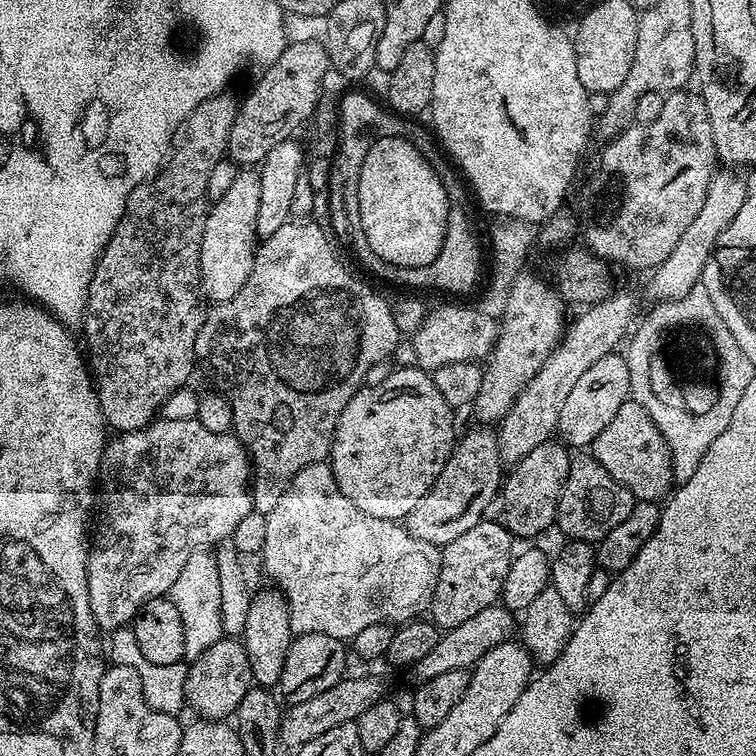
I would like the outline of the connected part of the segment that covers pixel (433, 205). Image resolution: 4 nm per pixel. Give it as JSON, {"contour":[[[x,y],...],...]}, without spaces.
{"contour":[[[402,137],[382,138],[370,146],[369,153],[366,154],[366,160],[362,164],[361,178],[358,183],[358,210],[361,212],[362,230],[365,231],[366,242],[370,246],[370,250],[387,263],[393,264],[395,267],[424,267],[430,266],[440,256],[440,251],[442,250],[444,239],[447,238],[450,225],[449,198],[442,186],[442,182],[438,178],[435,167],[418,152],[409,139]]]}

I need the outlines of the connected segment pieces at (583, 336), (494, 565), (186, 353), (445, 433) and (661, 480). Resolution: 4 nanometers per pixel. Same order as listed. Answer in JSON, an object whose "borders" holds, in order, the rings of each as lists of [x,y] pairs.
{"borders":[[[[619,292],[609,296],[601,304],[585,307],[581,311],[584,313],[573,324],[571,321],[566,339],[520,392],[519,398],[498,428],[500,456],[505,465],[515,466],[537,446],[549,443],[557,435],[562,408],[566,406],[566,398],[573,393],[578,378],[582,378],[582,374],[586,374],[590,366],[602,362],[602,358],[613,355],[619,349],[616,347],[623,342],[624,335],[626,340],[633,331],[641,315],[640,300],[632,292]]],[[[485,518],[474,530],[454,538],[454,542],[443,545],[440,554],[440,576],[436,580],[436,590],[432,593],[431,619],[441,629],[447,630],[474,618],[492,604],[500,600],[500,592],[506,582],[506,574],[512,565],[514,537],[499,519]]],[[[228,94],[213,96],[193,112],[170,153],[166,167],[143,193],[145,196],[141,195],[124,213],[124,219],[96,263],[82,329],[88,335],[86,352],[90,357],[100,408],[104,412],[104,423],[109,429],[117,428],[117,433],[138,432],[152,424],[165,399],[181,391],[196,368],[196,339],[204,328],[209,308],[200,286],[200,271],[202,238],[210,211],[210,174],[214,166],[225,159],[231,127],[237,115],[238,104]]],[[[419,366],[411,367],[400,368],[397,372],[390,373],[381,384],[376,384],[373,388],[365,386],[356,392],[354,398],[346,406],[346,410],[340,412],[340,421],[336,427],[336,436],[332,439],[332,454],[330,457],[332,473],[342,490],[342,494],[346,494],[346,498],[350,498],[350,502],[354,502],[354,506],[358,506],[358,510],[362,510],[374,518],[395,520],[397,522],[407,518],[416,509],[418,504],[422,502],[422,498],[426,498],[429,490],[436,485],[438,478],[442,474],[442,470],[446,466],[446,462],[452,456],[452,450],[455,448],[458,439],[456,424],[452,421],[454,410],[448,405],[446,398],[442,398],[442,394],[438,394],[438,390],[434,386],[429,373]]],[[[629,398],[620,407],[610,426],[606,426],[606,430],[602,430],[602,434],[598,434],[598,438],[591,444],[590,452],[598,463],[610,470],[613,478],[632,492],[637,501],[660,502],[673,491],[674,453],[669,437],[635,399]]]]}

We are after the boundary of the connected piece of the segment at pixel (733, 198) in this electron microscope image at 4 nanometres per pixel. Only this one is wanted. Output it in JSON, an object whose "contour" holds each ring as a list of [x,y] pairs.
{"contour":[[[717,170],[712,176],[710,190],[706,190],[706,202],[702,202],[702,210],[698,210],[698,218],[690,222],[686,234],[678,240],[678,246],[660,263],[659,268],[651,273],[652,292],[657,296],[657,301],[677,300],[687,296],[701,283],[704,267],[708,265],[708,260],[716,251],[716,243],[721,234],[734,222],[738,210],[746,202],[750,195],[748,184],[739,176],[741,174],[736,170]]]}

